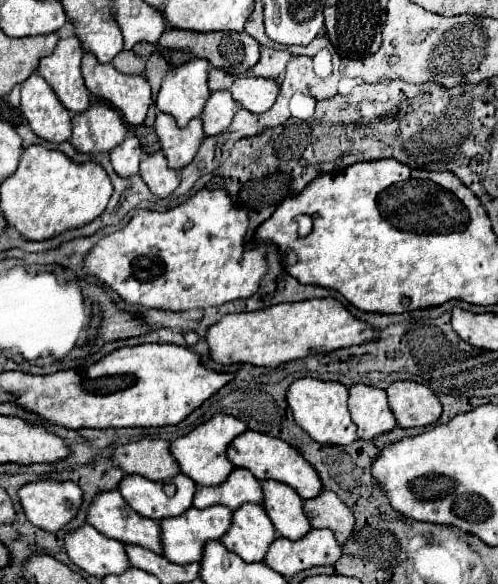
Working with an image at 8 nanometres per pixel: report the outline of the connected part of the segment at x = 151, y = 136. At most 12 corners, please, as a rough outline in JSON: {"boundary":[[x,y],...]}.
{"boundary":[[133,126],[147,154],[161,150],[155,128]]}

